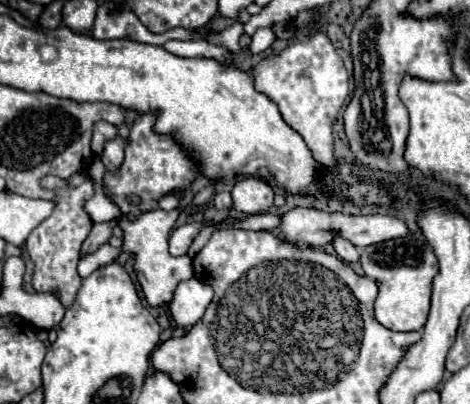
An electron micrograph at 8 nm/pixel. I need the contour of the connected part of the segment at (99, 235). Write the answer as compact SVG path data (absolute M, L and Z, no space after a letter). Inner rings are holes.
M117 219L105 221L105 223L93 223L93 229L91 229L89 237L83 243L81 255L87 255L89 251L95 251L103 243L107 243L111 239L111 235L113 235L113 227L117 227Z

